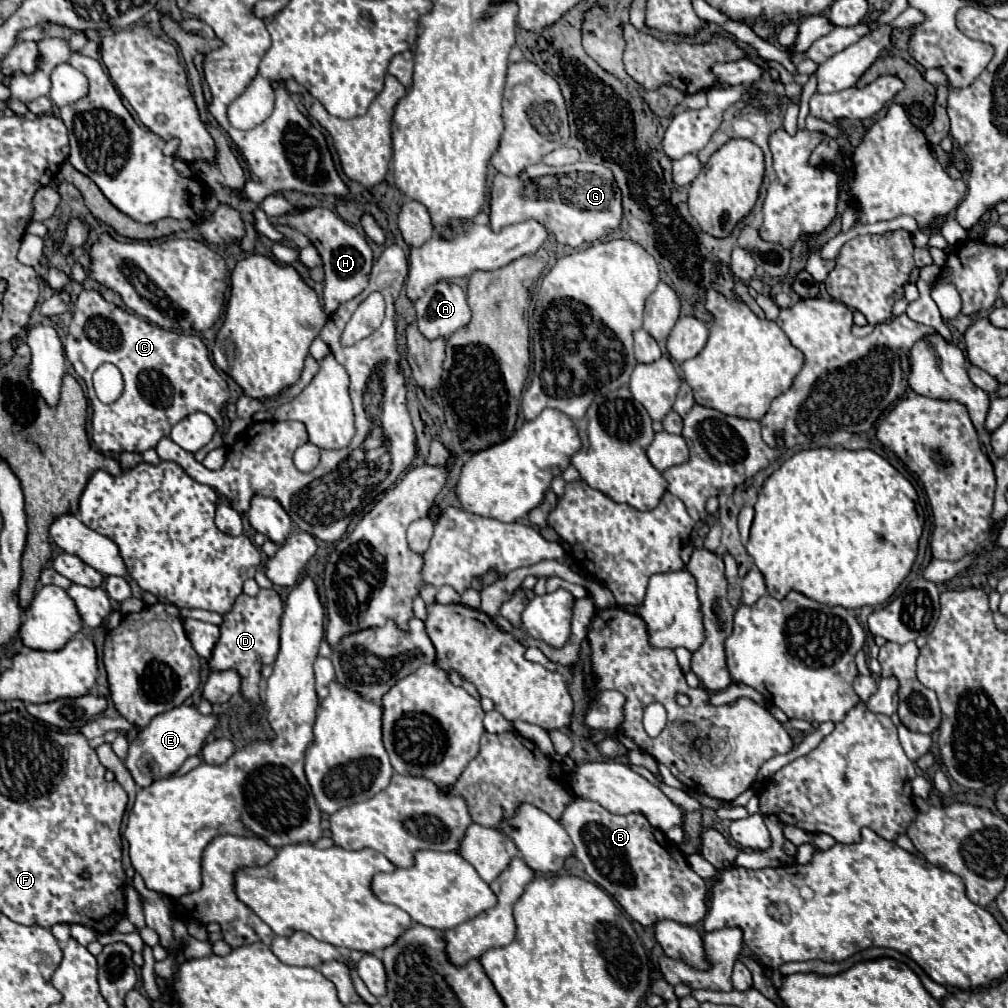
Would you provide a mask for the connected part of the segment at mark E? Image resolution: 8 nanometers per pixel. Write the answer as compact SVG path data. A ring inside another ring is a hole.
M179 705L171 711L165 711L151 719L151 723L135 737L135 741L129 745L129 753L125 759L125 767L133 775L135 783L139 787L147 787L157 779L169 777L177 773L177 769L183 765L183 761L191 755L199 755L205 737L213 731L217 719L213 715L205 717L197 709L189 705Z

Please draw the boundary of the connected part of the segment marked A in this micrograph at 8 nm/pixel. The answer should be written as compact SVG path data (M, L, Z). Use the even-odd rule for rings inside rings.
M451 281L435 283L415 303L417 327L427 339L449 337L471 319L463 289Z

